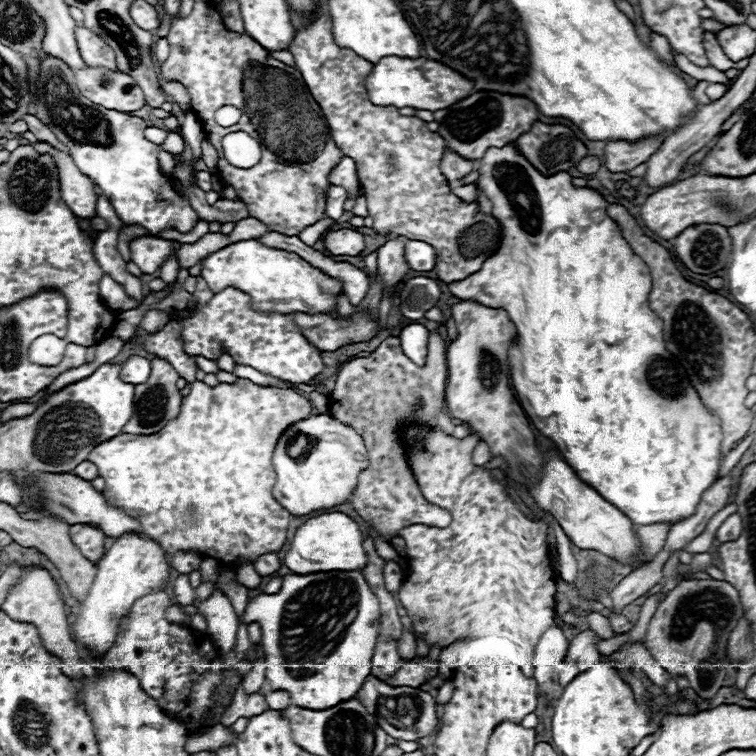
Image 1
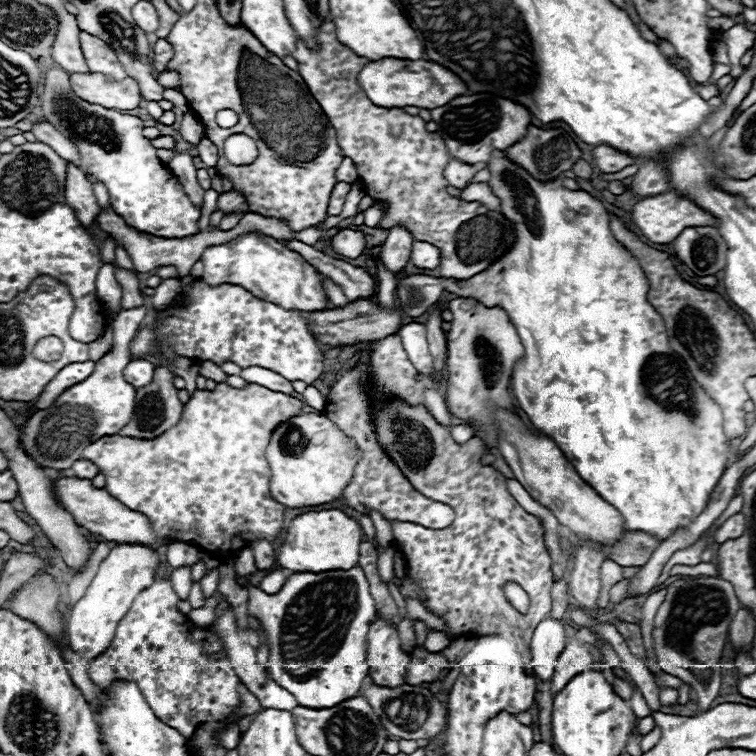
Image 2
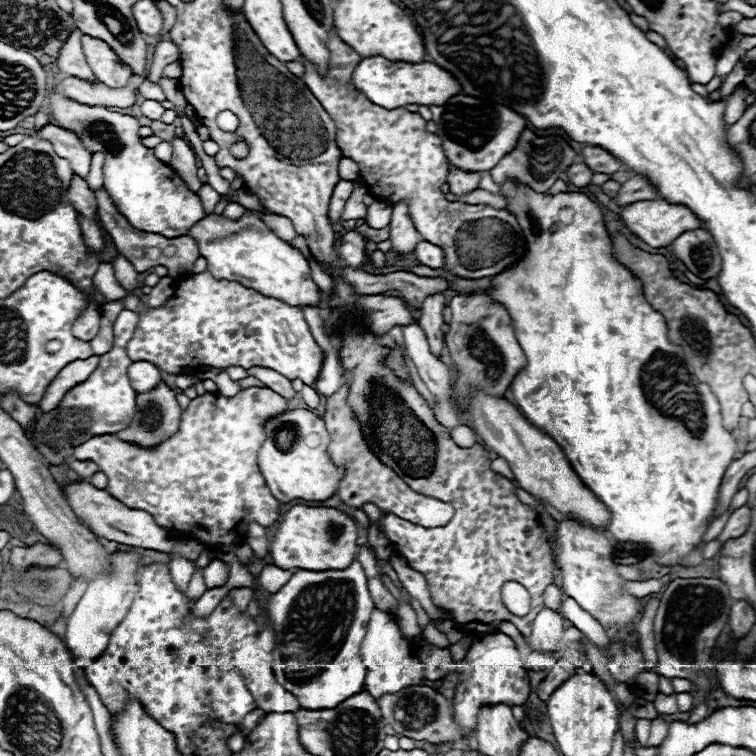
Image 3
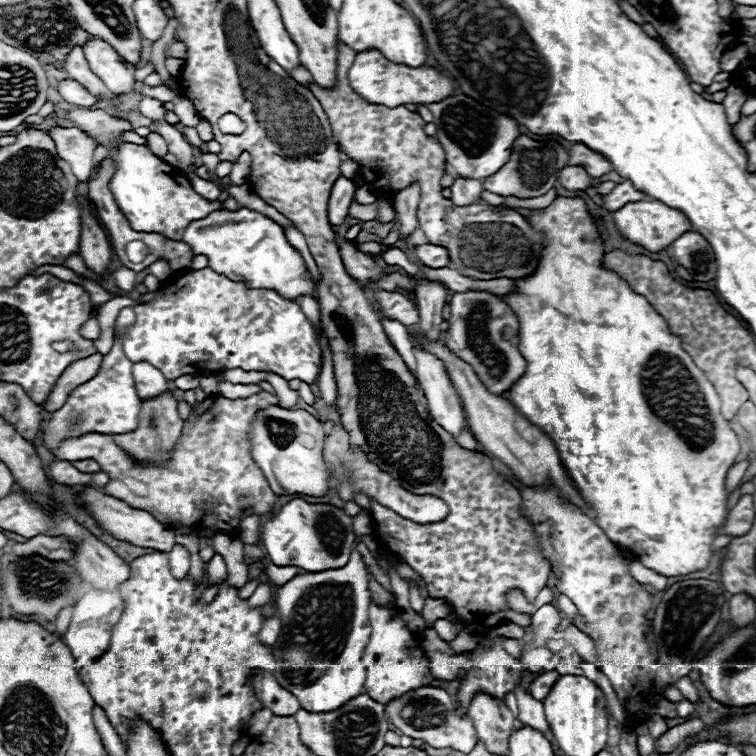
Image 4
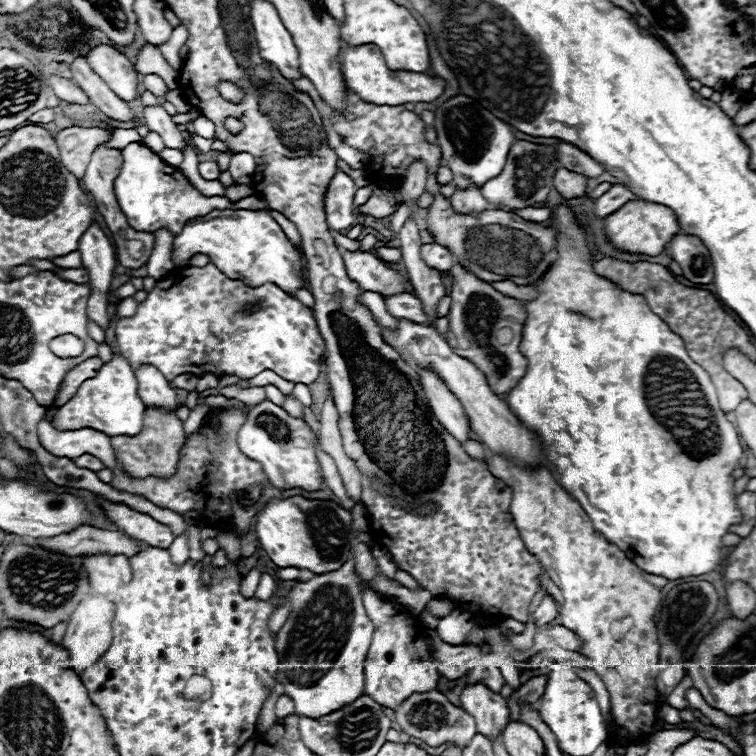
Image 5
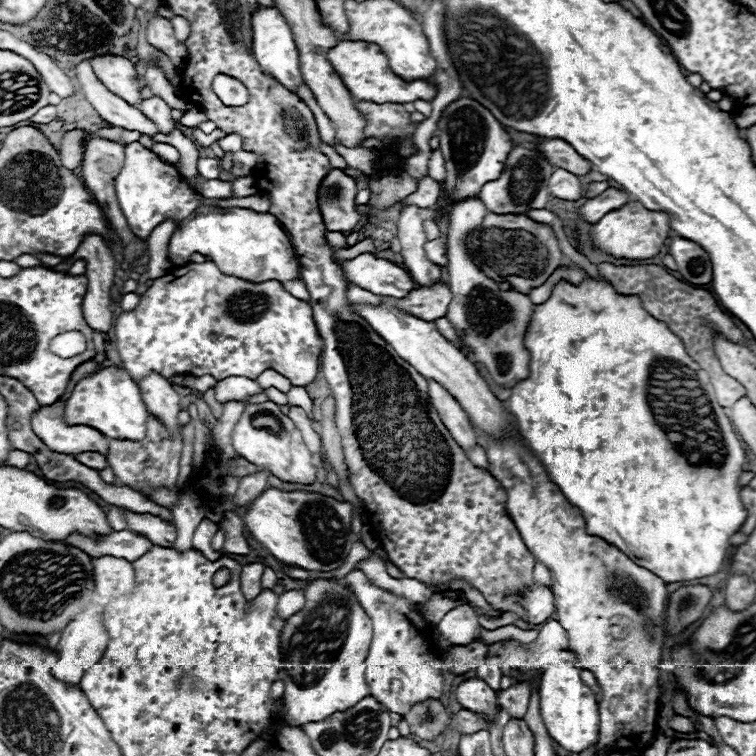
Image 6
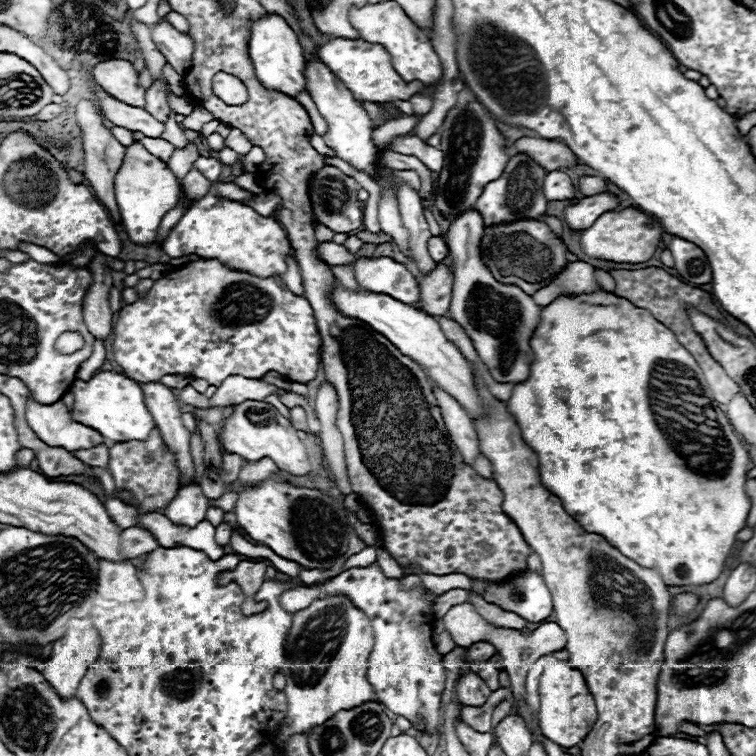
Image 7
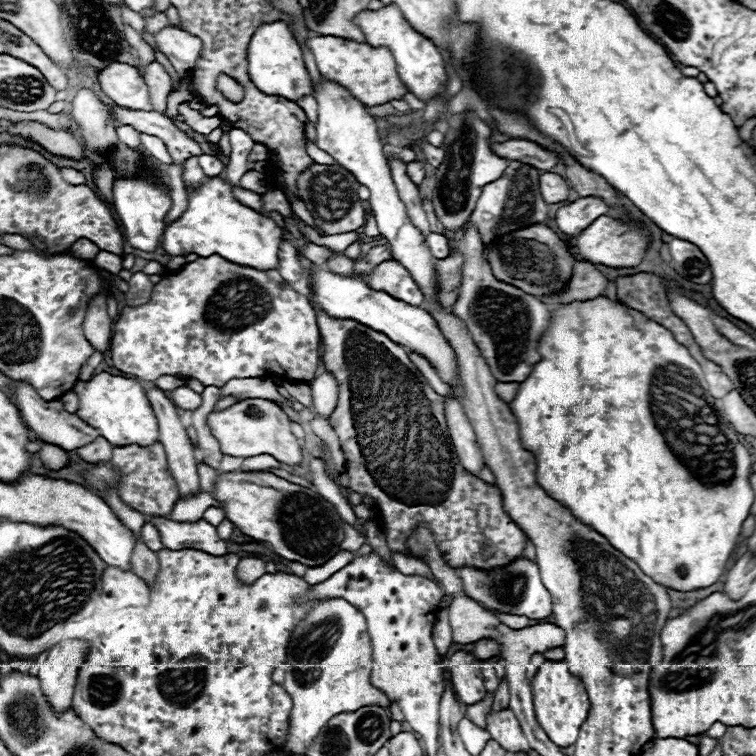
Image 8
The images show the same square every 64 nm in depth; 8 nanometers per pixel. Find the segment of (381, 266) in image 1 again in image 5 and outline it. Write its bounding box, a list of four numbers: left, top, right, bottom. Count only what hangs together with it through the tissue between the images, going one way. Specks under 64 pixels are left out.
[404,160,428,200]

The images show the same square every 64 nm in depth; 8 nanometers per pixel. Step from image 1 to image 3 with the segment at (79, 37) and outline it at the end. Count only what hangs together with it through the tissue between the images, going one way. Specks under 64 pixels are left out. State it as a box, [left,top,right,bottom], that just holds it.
[82,34,132,88]

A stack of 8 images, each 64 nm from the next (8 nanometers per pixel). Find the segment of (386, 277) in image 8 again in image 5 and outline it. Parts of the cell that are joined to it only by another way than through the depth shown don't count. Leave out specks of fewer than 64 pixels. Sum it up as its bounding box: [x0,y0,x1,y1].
[342,252,410,296]

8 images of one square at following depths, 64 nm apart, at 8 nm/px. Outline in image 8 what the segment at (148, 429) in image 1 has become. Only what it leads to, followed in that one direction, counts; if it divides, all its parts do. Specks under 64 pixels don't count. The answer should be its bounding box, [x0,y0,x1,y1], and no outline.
[112,444,178,516]

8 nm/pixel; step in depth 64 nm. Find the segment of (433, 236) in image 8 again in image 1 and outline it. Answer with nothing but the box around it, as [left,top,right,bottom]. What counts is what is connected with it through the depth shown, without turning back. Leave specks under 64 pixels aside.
[406,240,436,272]

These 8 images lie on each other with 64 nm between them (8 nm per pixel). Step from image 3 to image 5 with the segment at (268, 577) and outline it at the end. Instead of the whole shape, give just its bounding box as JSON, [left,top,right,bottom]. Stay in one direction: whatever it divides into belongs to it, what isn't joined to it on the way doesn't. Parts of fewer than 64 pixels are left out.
[276,568,314,580]

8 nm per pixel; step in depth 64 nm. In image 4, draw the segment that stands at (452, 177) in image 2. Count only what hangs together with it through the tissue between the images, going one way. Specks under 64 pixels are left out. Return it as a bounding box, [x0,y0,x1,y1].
[450,178,484,206]

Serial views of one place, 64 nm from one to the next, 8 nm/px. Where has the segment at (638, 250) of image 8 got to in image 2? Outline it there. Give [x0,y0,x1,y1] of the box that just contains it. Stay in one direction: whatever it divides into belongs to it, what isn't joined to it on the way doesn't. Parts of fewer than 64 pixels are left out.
[630,192,716,244]

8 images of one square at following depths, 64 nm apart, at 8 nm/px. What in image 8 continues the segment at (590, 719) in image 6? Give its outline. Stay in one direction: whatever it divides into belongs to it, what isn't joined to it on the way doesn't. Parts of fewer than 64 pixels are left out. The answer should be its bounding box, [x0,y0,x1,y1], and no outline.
[530,662,588,748]

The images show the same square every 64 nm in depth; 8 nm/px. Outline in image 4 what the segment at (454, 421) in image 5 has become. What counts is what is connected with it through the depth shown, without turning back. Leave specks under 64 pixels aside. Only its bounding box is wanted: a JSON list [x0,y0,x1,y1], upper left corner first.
[414,350,468,436]

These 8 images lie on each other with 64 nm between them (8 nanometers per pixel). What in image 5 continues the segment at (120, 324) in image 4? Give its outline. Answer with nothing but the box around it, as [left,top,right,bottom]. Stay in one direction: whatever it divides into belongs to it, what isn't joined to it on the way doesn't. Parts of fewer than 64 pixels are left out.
[118,296,138,316]

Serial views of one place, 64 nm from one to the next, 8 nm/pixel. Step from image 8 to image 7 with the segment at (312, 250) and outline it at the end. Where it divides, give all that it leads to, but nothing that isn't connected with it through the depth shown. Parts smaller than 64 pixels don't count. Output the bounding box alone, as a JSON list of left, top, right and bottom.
[316,242,356,266]

